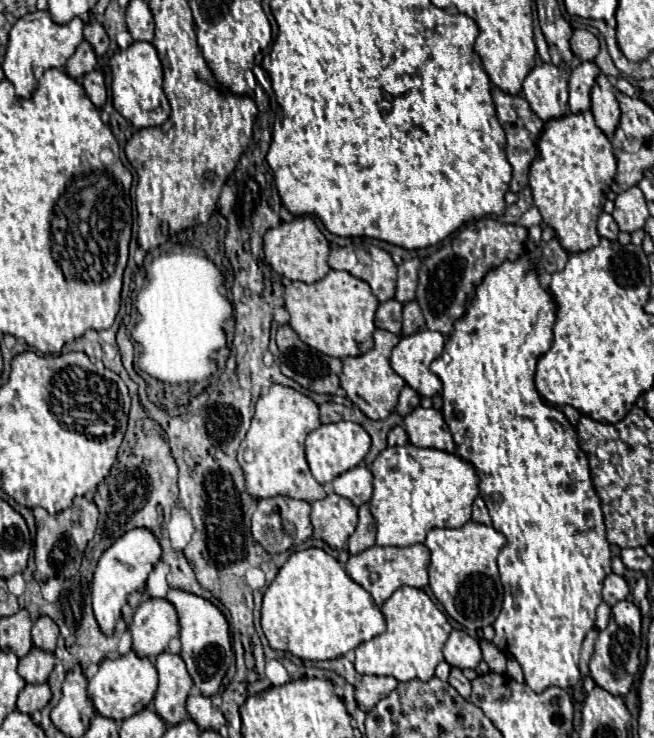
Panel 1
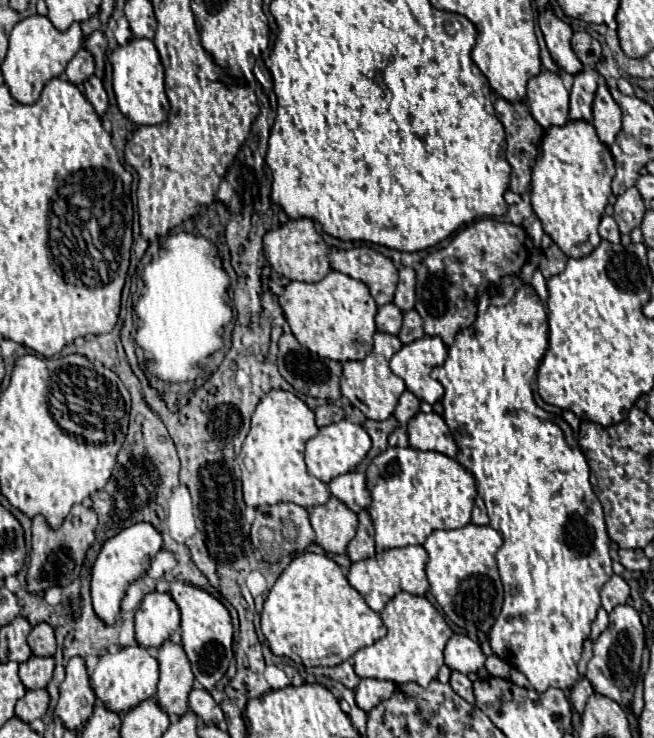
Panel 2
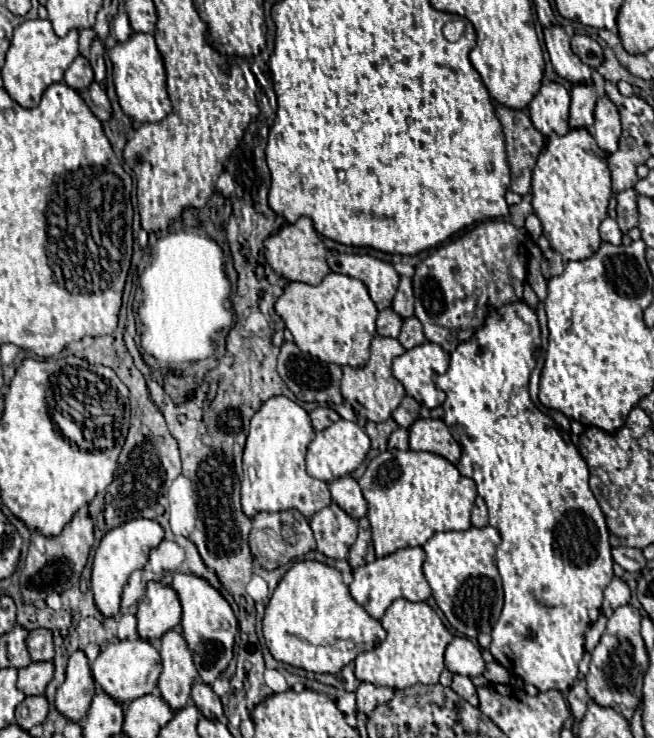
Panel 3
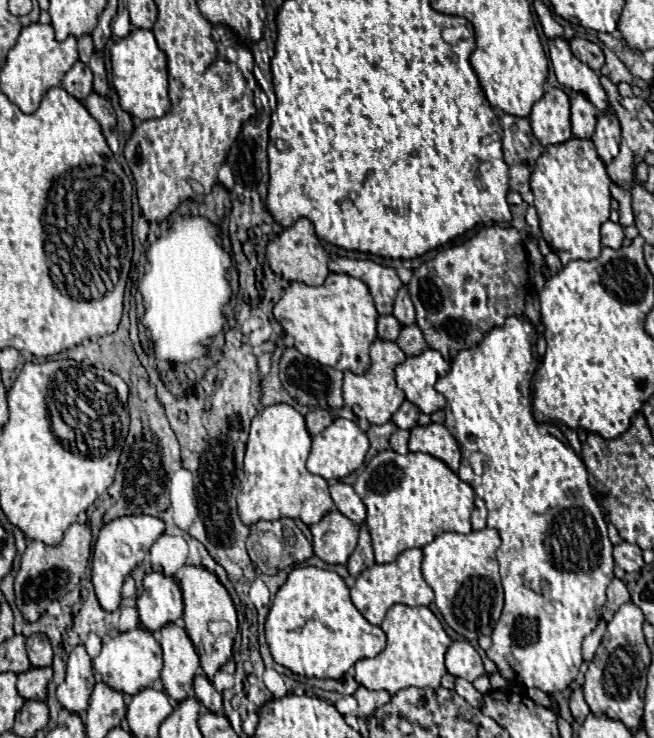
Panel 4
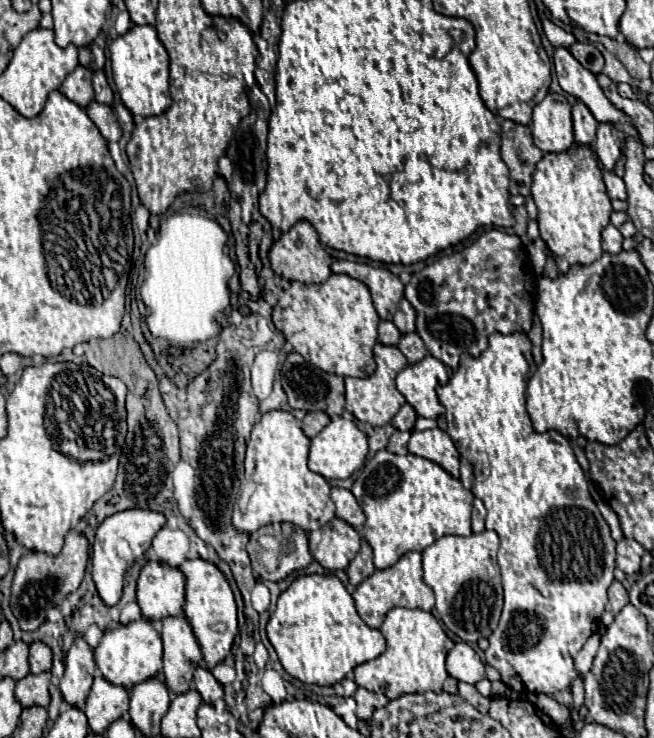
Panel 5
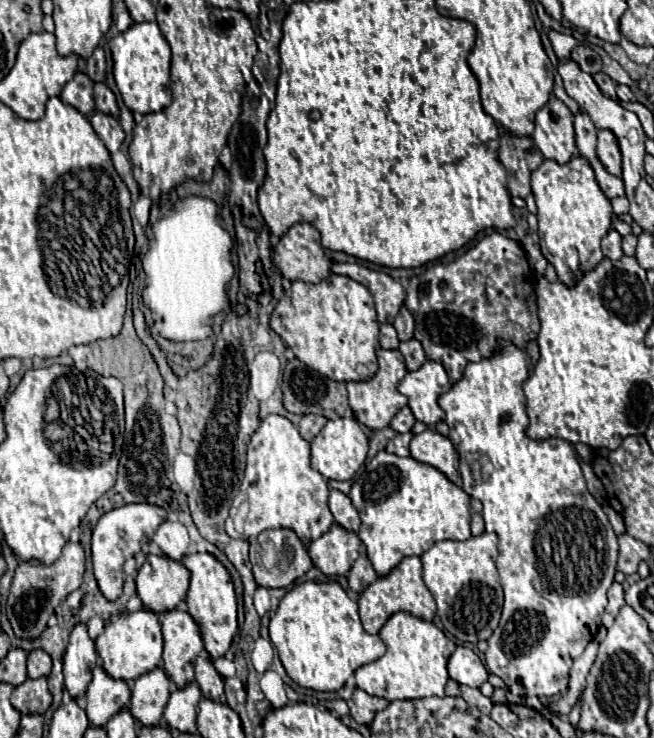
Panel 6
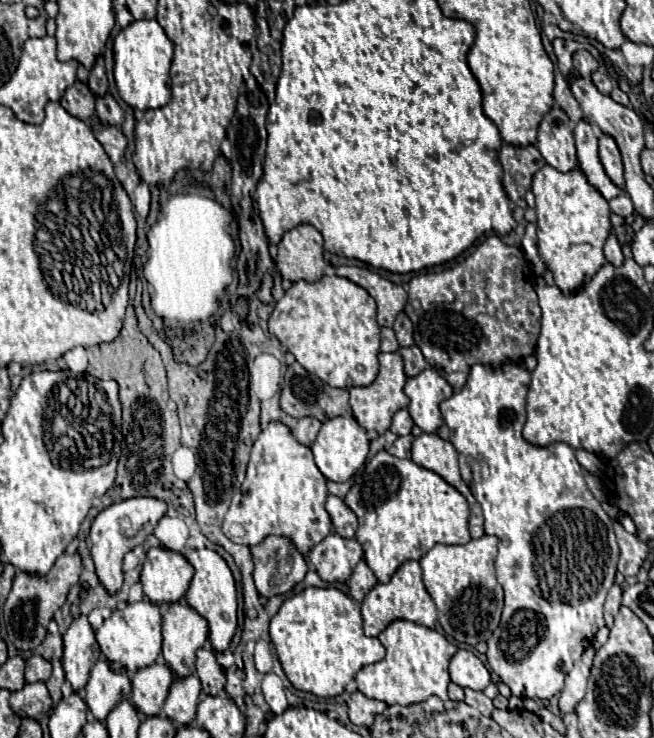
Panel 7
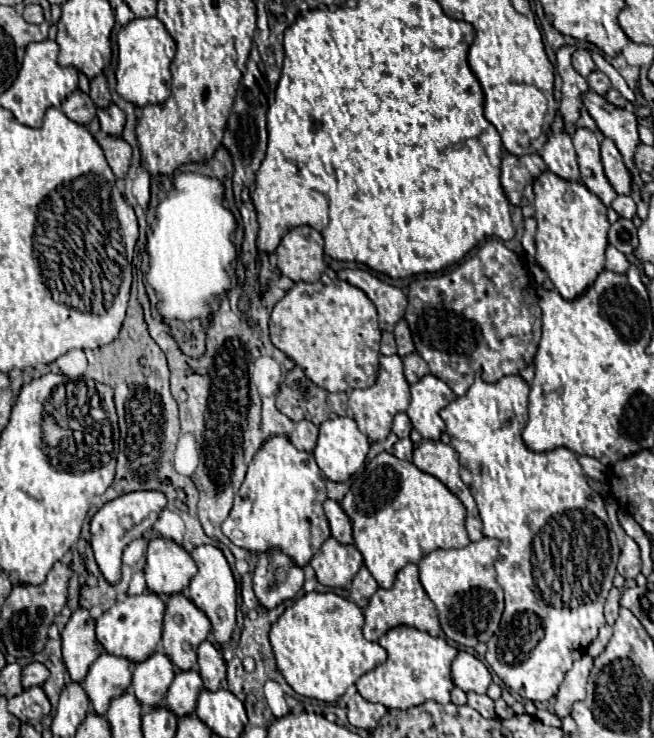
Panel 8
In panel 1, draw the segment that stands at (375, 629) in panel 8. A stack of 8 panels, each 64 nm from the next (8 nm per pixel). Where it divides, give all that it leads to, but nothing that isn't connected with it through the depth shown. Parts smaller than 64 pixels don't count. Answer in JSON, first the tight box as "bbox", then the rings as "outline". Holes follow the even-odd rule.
{"bbox":[346,544,430,606],"outline":[[[374,544],[374,548],[366,548],[366,552],[350,554],[346,562],[346,572],[354,582],[358,582],[364,590],[372,594],[376,606],[382,606],[400,586],[414,586],[414,588],[428,586],[428,564],[430,564],[430,550],[424,544],[414,544],[408,548]]]}

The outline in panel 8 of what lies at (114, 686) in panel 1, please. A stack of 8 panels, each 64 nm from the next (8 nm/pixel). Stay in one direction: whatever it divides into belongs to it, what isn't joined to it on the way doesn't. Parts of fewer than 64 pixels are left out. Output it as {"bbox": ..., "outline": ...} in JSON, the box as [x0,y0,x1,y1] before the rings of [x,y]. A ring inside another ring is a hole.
{"bbox":[96,592,164,664],"outline":[[[144,592],[140,596],[126,596],[124,602],[120,602],[118,606],[112,606],[108,612],[102,614],[102,618],[98,618],[96,638],[106,652],[114,656],[122,656],[132,664],[138,664],[150,658],[160,648],[162,616],[164,616],[164,604],[160,596],[152,592]]]}

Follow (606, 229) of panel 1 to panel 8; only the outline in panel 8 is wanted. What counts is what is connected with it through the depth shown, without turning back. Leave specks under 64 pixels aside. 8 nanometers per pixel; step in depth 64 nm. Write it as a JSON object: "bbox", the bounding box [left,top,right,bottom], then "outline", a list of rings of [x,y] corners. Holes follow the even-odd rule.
{"bbox":[606,248,628,272],"outline":[[[606,248],[606,268],[612,272],[626,272],[628,270],[628,260],[622,252],[618,252],[618,248]]]}

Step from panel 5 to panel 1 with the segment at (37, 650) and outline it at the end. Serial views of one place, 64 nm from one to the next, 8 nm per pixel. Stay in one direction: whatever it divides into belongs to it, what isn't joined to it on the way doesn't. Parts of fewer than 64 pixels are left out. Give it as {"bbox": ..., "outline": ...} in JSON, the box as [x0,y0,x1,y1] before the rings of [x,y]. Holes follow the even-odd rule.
{"bbox":[32,616,58,652],"outline":[[[40,616],[32,626],[34,646],[48,650],[48,652],[54,652],[56,638],[58,638],[58,626],[54,624],[54,620],[50,616]]]}

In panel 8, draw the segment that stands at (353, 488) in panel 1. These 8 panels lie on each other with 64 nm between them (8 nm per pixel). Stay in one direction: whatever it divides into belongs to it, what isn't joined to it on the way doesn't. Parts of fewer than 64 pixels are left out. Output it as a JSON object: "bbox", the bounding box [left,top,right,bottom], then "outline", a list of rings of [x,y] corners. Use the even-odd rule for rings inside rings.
{"bbox":[324,500,354,544],"outline":[[[326,500],[324,502],[324,512],[326,512],[326,518],[330,522],[332,536],[338,542],[342,542],[342,544],[352,544],[354,542],[354,538],[352,538],[352,524],[350,524],[350,518],[346,516],[346,512],[342,510],[340,502]]]}

